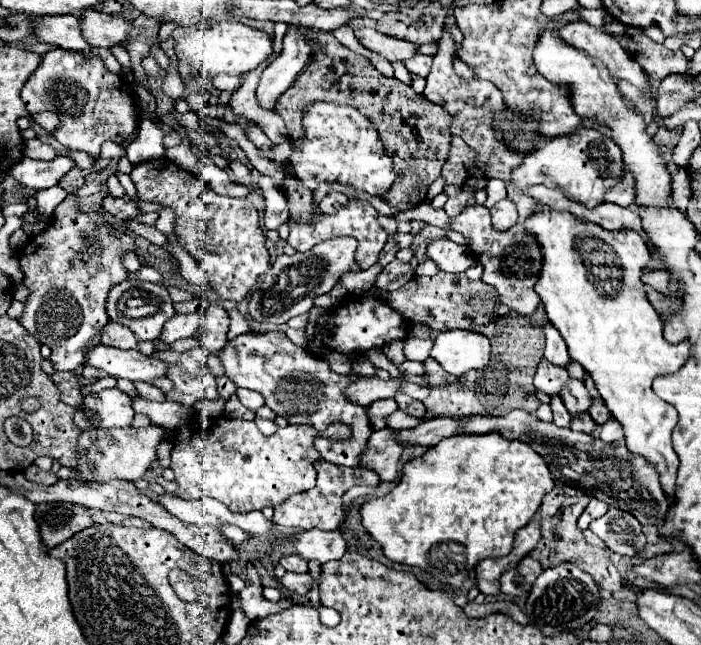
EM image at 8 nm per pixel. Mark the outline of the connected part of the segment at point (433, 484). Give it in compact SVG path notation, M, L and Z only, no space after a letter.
M488 432L488 434L456 434L456 436L450 436L450 438L444 438L440 440L434 448L426 450L424 456L418 456L410 462L404 464L402 468L402 478L400 482L396 484L396 488L386 494L384 498L376 498L376 500L368 500L362 508L360 508L360 514L362 514L362 524L364 528L368 530L368 534L382 544L382 550L386 554L388 560L392 562L400 562L400 564L408 564L408 566L416 566L428 574L432 574L436 580L444 582L444 584L450 584L452 588L460 588L462 582L468 578L468 574L472 572L472 568L484 560L484 558L500 558L500 556L506 556L510 550L512 550L512 542L514 542L514 534L518 528L526 526L532 516L538 512L540 504L542 504L542 498L554 488L554 480L550 476L550 470L546 466L546 462L542 460L540 454L536 454L528 444L522 444L520 440L508 440L504 438L500 432Z

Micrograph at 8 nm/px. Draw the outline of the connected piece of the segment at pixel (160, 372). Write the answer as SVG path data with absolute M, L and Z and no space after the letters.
M104 344L94 346L92 352L88 352L84 366L104 370L114 378L126 378L132 382L142 380L148 384L158 376L166 376L168 372L168 364L162 360L144 356L138 350L120 350Z

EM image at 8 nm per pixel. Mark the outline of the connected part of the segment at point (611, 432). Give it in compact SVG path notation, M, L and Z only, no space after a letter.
M616 418L606 420L606 422L600 426L600 440L602 440L602 442L614 442L614 440L618 440L618 438L622 438L622 426L620 426L620 422L618 422Z

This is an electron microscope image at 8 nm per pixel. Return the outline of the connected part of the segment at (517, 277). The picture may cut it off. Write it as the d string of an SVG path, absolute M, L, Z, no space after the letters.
M420 204L414 210L401 211L391 218L398 223L418 220L424 224L440 226L444 230L452 228L454 232L460 232L468 240L468 248L474 254L474 258L478 262L482 262L482 266L484 266L482 282L496 288L496 292L500 296L500 304L508 306L510 310L514 310L520 316L532 314L538 308L540 298L534 292L534 284L536 284L540 268L542 268L542 264L540 264L542 254L540 254L536 240L532 236L528 236L526 232L522 232L522 224L514 224L514 228L508 232L496 232L490 226L490 212L480 204L466 206L466 210L458 218L446 216L444 210L436 210L430 204Z

